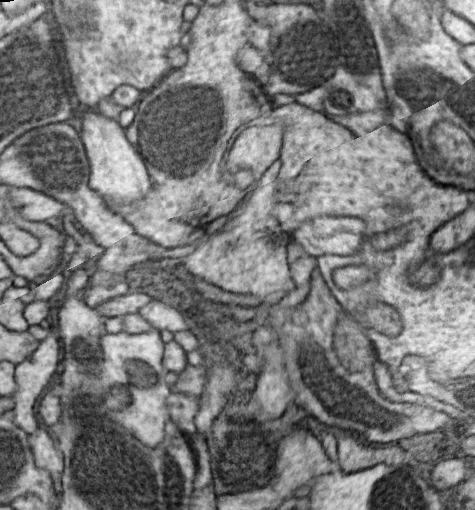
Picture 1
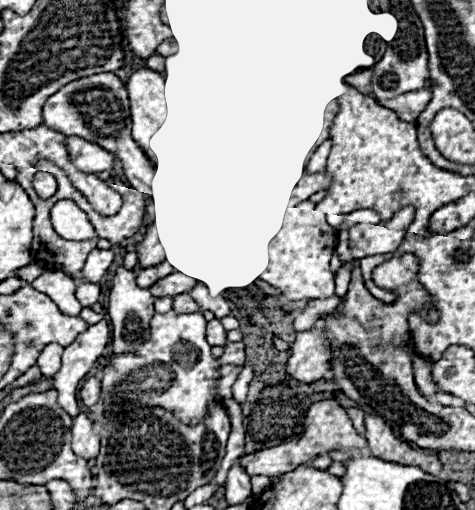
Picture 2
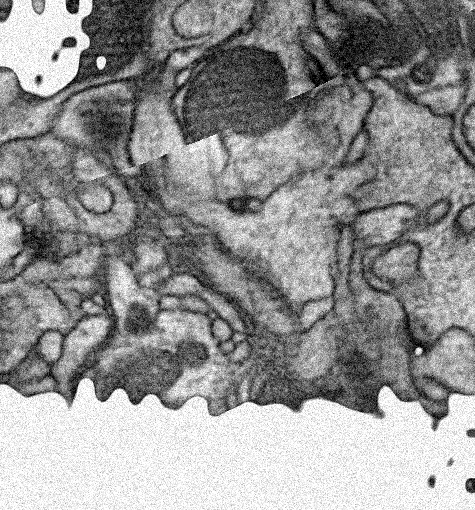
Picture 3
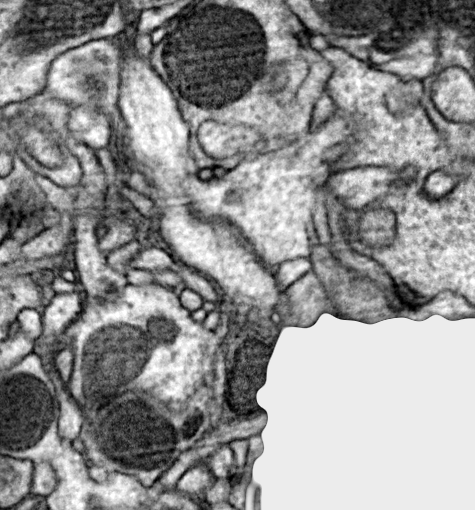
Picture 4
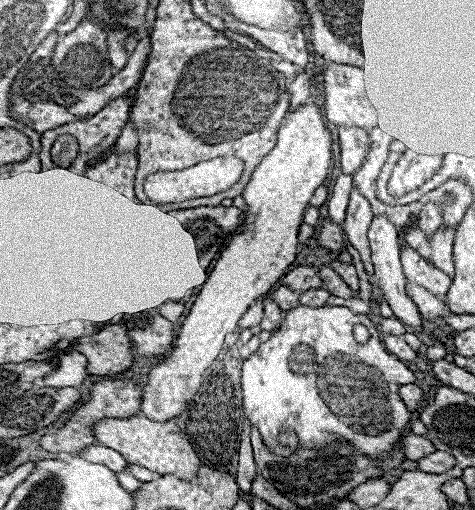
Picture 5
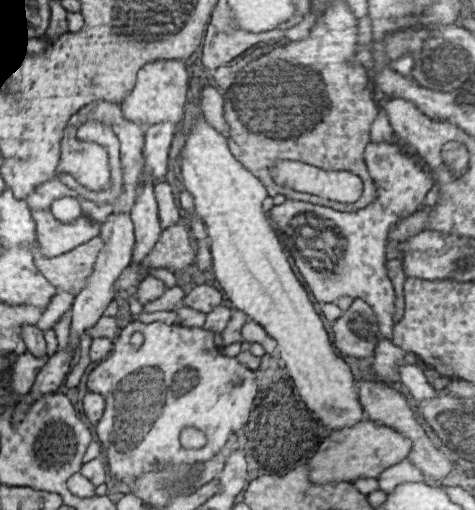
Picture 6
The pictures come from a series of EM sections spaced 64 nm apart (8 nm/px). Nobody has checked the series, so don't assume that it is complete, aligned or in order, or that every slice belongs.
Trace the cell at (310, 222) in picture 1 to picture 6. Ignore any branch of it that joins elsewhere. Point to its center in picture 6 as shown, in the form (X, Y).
(426, 256)

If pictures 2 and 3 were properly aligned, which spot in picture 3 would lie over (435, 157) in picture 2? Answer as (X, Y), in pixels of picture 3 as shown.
(469, 153)

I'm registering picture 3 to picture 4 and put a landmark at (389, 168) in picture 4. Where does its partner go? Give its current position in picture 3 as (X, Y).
(421, 205)

